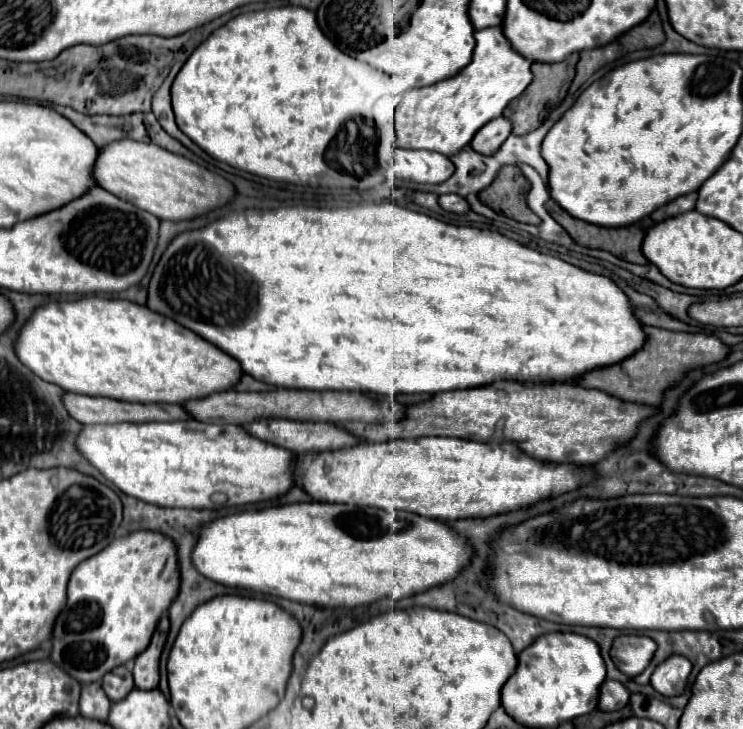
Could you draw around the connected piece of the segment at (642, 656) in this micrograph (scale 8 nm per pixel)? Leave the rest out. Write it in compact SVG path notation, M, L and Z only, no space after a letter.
M623 635L613 641L611 647L611 659L615 667L625 673L627 677L637 677L651 661L655 643L649 637L643 635Z

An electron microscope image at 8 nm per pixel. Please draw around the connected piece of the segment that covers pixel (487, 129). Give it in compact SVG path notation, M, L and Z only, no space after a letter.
M497 117L497 119L489 121L485 127L481 127L481 131L477 131L471 147L477 153L491 155L491 151L497 151L497 147L503 145L503 141L509 137L509 133L511 133L511 121L505 117Z

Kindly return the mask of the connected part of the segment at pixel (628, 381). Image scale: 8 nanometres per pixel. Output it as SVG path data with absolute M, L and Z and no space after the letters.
M643 327L643 331L645 331L645 343L637 353L633 353L621 363L613 363L607 367L587 371L585 375L569 383L605 391L607 395L613 395L621 401L659 405L663 391L671 387L673 383L677 383L685 371L699 367L699 365L721 361L727 355L727 347L717 337L711 337L711 335L679 333L679 331L667 331L667 329L657 329L657 327Z

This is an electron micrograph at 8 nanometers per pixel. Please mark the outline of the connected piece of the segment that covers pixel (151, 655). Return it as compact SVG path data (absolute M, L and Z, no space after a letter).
M163 615L155 633L153 633L149 647L135 659L133 679L135 679L137 689L155 689L157 687L157 683L159 683L159 659L161 659L161 651L163 651L167 633L169 633L169 619L167 619L167 615Z

